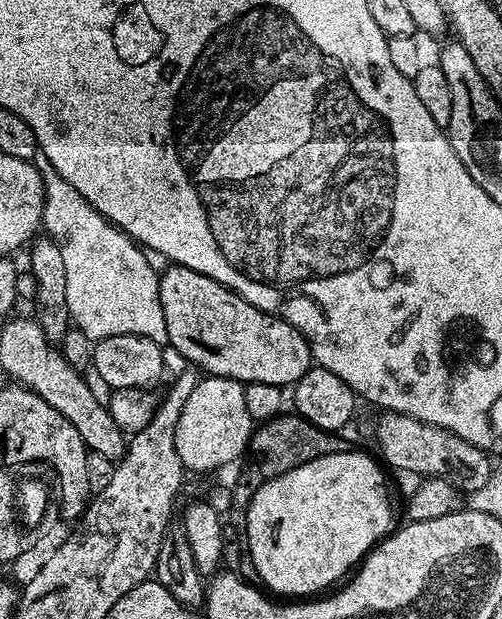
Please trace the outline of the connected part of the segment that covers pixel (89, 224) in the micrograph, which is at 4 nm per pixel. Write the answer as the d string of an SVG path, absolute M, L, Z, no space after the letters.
M36 151L31 162L43 181L43 228L60 244L66 270L66 301L73 324L92 342L118 335L145 335L155 343L168 343L166 317L162 317L160 277L143 256L143 247L125 231L109 223L60 173L46 153Z

